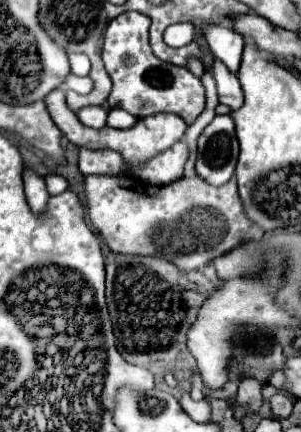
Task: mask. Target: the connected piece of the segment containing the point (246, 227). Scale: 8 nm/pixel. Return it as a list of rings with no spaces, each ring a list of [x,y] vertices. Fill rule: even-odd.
[[[87,175],[85,187],[89,219],[111,251],[159,255],[183,271],[199,269],[239,243],[261,239],[265,233],[243,213],[235,177],[221,187],[207,185],[201,177],[183,177],[169,185],[149,187],[133,177]],[[217,219],[221,219],[221,223],[215,223]]]

